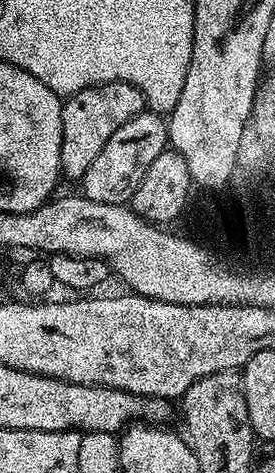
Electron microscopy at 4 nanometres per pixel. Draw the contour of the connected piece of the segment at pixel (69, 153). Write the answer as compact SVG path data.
M100 82L79 92L68 95L61 107L63 116L63 144L61 145L61 168L67 179L80 180L87 168L95 161L95 156L103 152L103 144L135 116L146 113L147 94L138 86L126 82Z

